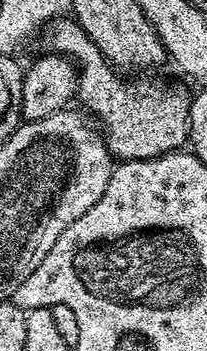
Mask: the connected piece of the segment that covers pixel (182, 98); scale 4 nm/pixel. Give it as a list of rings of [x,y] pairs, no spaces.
[[[73,18],[51,21],[42,29],[42,36],[54,55],[65,56],[75,64],[79,74],[77,100],[101,125],[112,157],[120,161],[148,160],[166,152],[180,151],[188,143],[190,91],[186,92],[179,84],[166,84],[163,80],[124,78],[111,67],[89,34],[85,34],[83,27]]]

